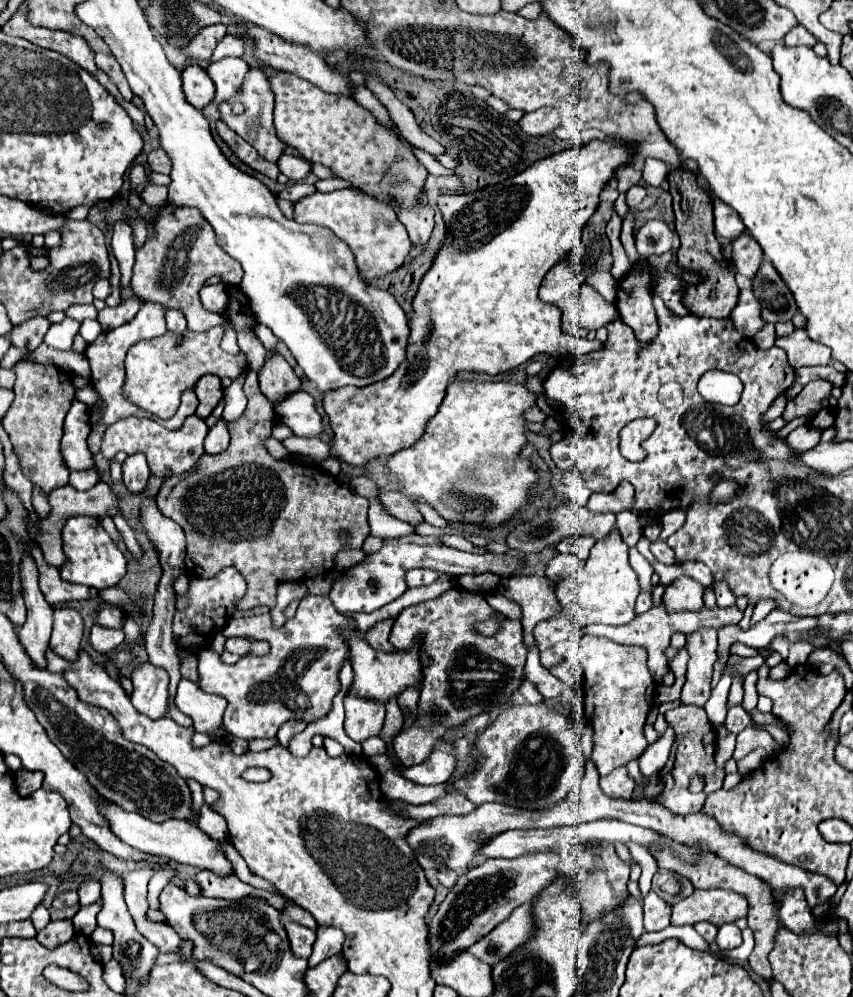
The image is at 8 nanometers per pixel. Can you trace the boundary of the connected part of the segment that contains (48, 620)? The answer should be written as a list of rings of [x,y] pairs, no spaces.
[[[31,556],[21,560],[21,588],[27,606],[27,622],[19,628],[19,640],[33,662],[43,668],[53,626],[53,610],[39,590],[39,572]]]

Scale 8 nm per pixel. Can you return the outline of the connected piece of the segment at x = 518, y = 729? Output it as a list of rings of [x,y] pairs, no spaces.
[[[545,702],[505,704],[493,724],[477,734],[477,752],[481,752],[477,772],[465,776],[465,780],[455,780],[451,786],[421,786],[405,780],[405,776],[397,776],[397,772],[385,772],[381,790],[387,798],[407,804],[429,804],[447,792],[461,792],[475,806],[499,802],[515,808],[549,808],[563,800],[571,790],[579,788],[583,778],[585,758],[579,730],[567,716],[555,712]]]

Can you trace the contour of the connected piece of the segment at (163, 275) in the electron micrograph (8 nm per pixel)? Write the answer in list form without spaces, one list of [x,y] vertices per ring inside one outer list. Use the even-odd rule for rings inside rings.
[[[165,204],[159,212],[155,238],[145,242],[135,254],[133,292],[143,302],[161,302],[169,308],[185,312],[189,330],[209,330],[213,326],[227,326],[225,316],[201,312],[199,288],[211,278],[221,276],[225,282],[241,282],[243,270],[217,242],[211,224],[197,212],[197,208],[177,208]]]

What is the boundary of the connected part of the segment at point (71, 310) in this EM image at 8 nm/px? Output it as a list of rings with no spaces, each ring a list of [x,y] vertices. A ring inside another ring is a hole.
[[[73,304],[65,310],[65,316],[71,316],[71,318],[83,322],[87,318],[97,318],[97,310],[93,304]]]

